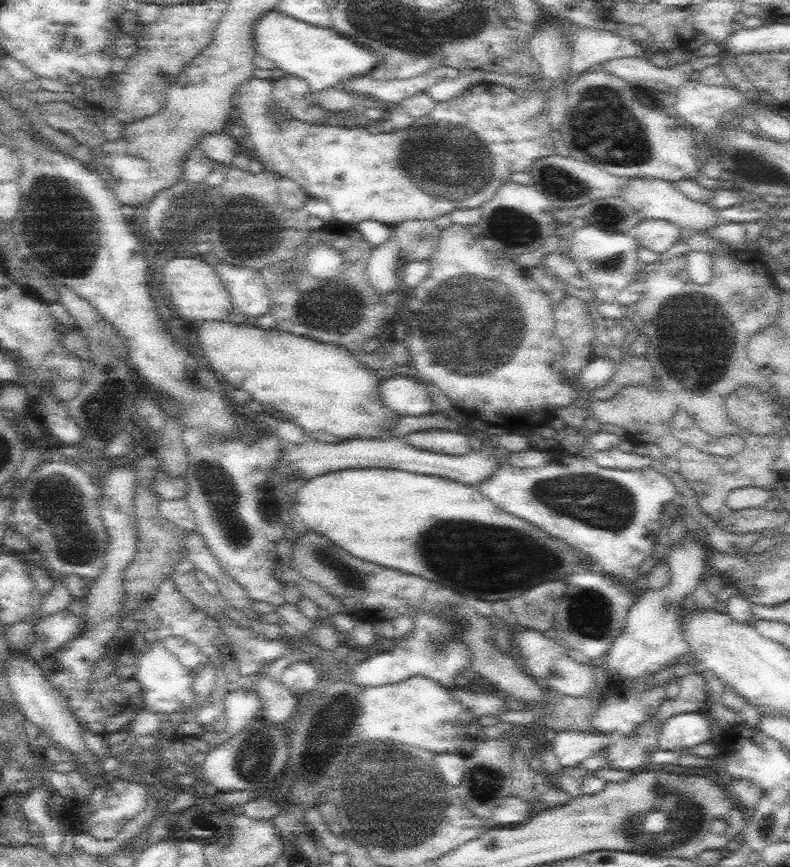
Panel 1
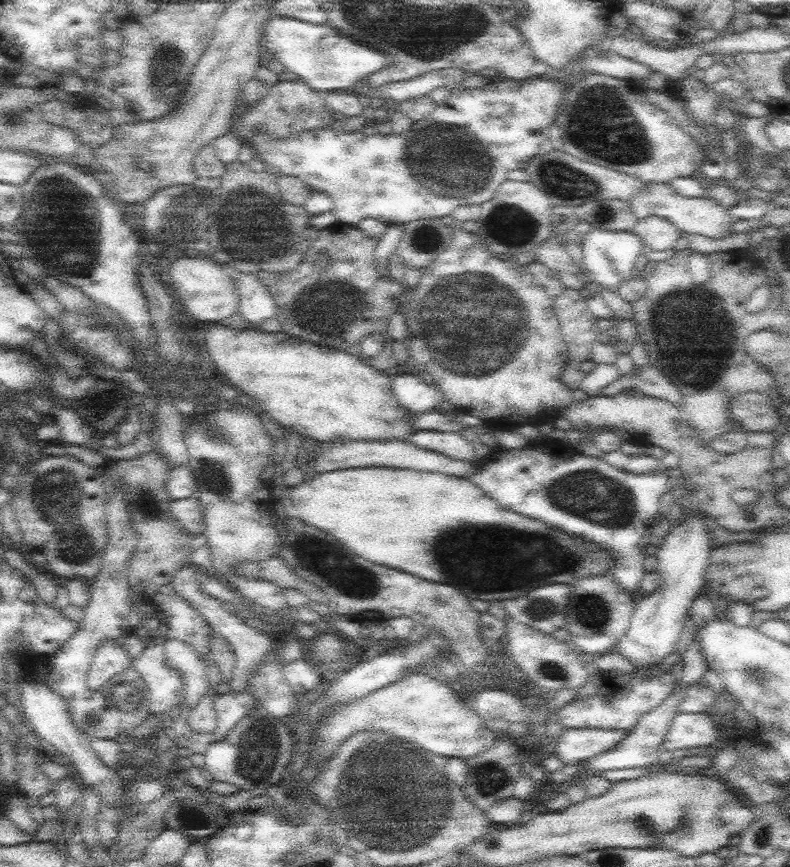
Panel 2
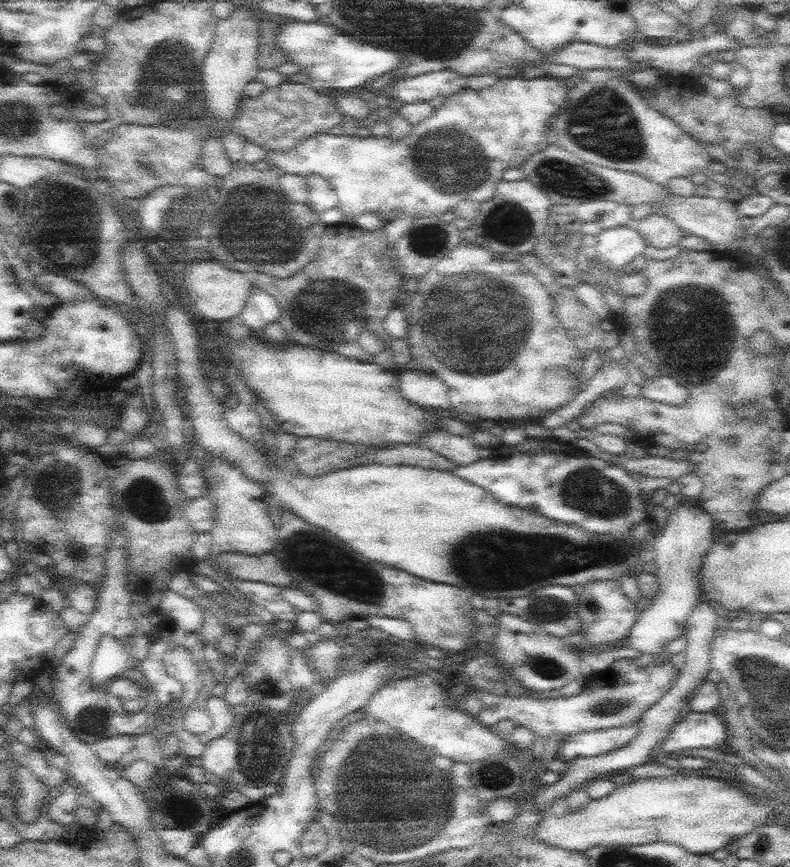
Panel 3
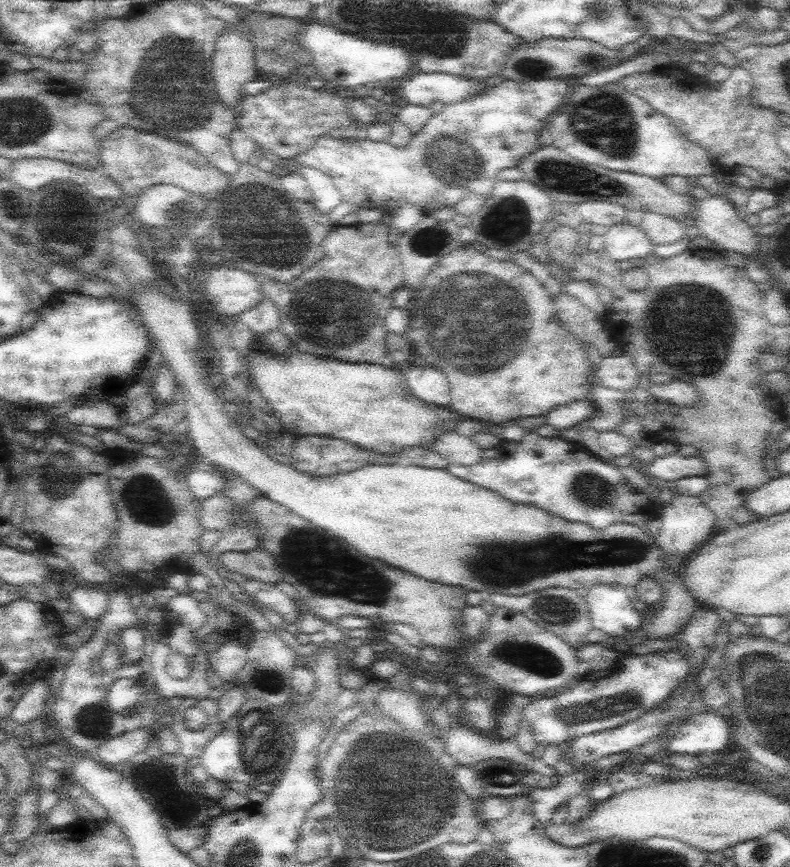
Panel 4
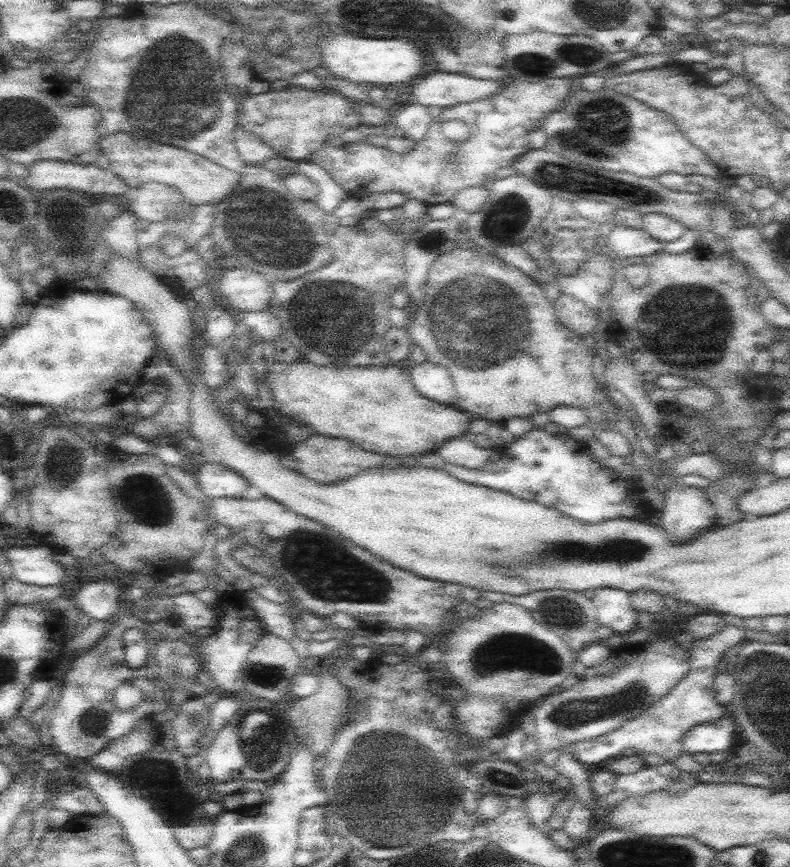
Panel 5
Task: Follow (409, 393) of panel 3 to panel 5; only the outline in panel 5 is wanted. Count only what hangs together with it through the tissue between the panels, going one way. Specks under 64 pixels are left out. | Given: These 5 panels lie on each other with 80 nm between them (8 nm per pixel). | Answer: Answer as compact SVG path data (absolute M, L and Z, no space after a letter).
M426 360L412 370L411 377L414 388L424 396L444 405L456 402L454 379L445 366Z

